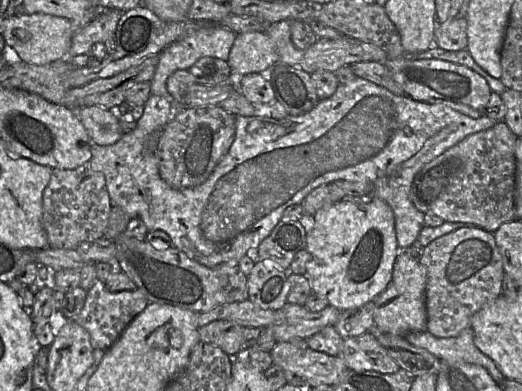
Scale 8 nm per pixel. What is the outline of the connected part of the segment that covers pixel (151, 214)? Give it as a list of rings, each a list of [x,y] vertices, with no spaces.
[[[357,77],[347,84],[339,84],[336,92],[331,97],[320,100],[311,111],[303,115],[287,115],[282,119],[274,119],[269,116],[256,115],[251,117],[235,116],[235,138],[229,150],[216,165],[208,179],[196,187],[174,189],[161,178],[156,158],[157,140],[165,125],[172,119],[174,112],[175,105],[173,104],[173,100],[170,97],[166,98],[157,95],[151,95],[144,104],[144,113],[136,122],[136,127],[133,131],[124,133],[122,137],[112,145],[101,146],[93,143],[92,146],[90,146],[92,156],[89,161],[89,165],[93,170],[101,172],[104,175],[111,206],[120,207],[130,218],[141,219],[147,227],[148,231],[164,231],[170,237],[175,248],[187,254],[187,256],[192,260],[210,268],[223,263],[227,263],[229,265],[238,265],[239,260],[250,248],[257,248],[261,241],[271,233],[271,231],[280,222],[282,214],[288,206],[301,204],[304,198],[315,188],[322,186],[323,184],[328,184],[339,180],[370,184],[371,196],[375,196],[385,201],[393,211],[398,247],[400,249],[407,249],[411,247],[414,243],[416,243],[422,228],[425,226],[425,214],[419,211],[410,199],[411,185],[415,175],[425,164],[432,161],[434,158],[463,140],[468,135],[487,130],[496,123],[495,120],[489,118],[485,114],[479,118],[472,118],[446,104],[421,102],[414,100],[407,95],[395,95],[385,87],[379,86],[369,80]]]

